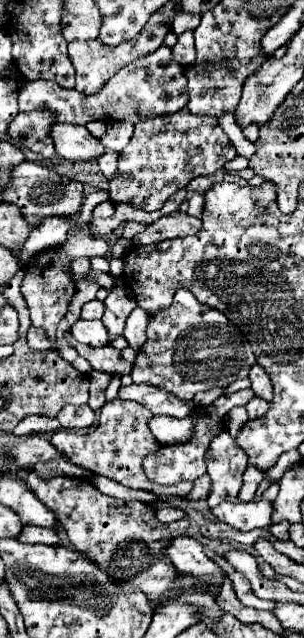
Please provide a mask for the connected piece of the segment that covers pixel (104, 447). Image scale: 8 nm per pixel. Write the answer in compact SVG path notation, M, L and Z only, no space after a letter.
M115 399L111 403L105 403L103 409L99 411L99 425L95 427L93 433L87 435L79 435L79 433L67 433L67 431L57 431L51 435L51 443L65 453L71 463L81 465L97 475L105 475L109 479L115 479L127 487L133 489L145 489L151 491L159 497L169 497L169 495L177 495L177 497L185 497L193 483L177 483L173 487L161 487L159 483L153 483L145 471L143 471L143 459L145 455L151 455L153 451L159 451L163 445L157 443L157 439L153 439L153 433L149 431L149 419L153 417L153 413L147 407L141 407L139 403L133 401L121 401Z

